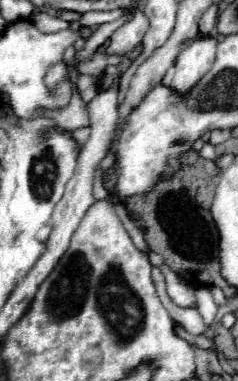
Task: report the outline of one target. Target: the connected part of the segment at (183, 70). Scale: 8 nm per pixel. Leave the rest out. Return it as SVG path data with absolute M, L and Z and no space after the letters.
M198 37L188 43L178 59L176 59L176 73L170 83L170 89L178 95L186 95L196 87L196 83L208 73L214 63L218 41L214 37Z

